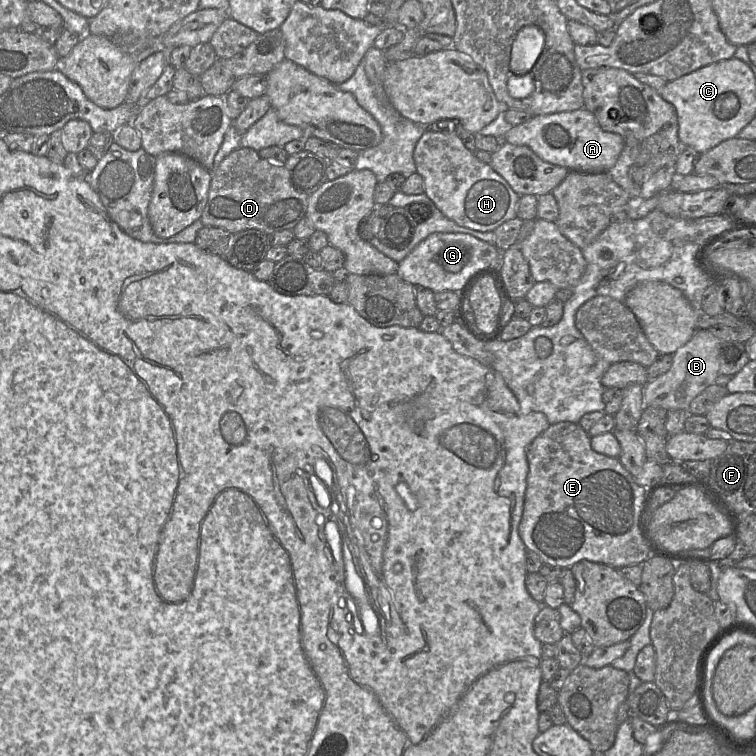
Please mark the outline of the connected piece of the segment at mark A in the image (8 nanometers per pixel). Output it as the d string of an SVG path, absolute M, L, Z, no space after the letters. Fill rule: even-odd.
M585 108L533 116L529 121L513 126L501 142L527 146L546 162L582 173L607 173L617 162L624 147L623 138L604 131L596 117Z

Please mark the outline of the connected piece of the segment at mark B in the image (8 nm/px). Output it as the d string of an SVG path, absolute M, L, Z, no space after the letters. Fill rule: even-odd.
M697 329L692 338L672 355L670 369L648 380L643 386L642 410L660 407L666 411L688 410L691 401L708 386L715 384L719 373L719 350L723 342L707 330Z

